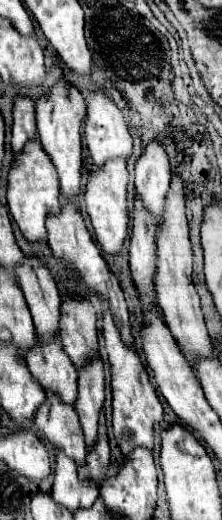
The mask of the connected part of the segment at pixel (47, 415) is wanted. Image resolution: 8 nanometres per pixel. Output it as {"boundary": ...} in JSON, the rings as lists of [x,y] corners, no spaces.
{"boundary":[[[47,393],[45,401],[35,413],[35,429],[53,447],[63,449],[71,459],[83,463],[87,455],[83,429],[73,405],[61,401],[57,393]]]}

